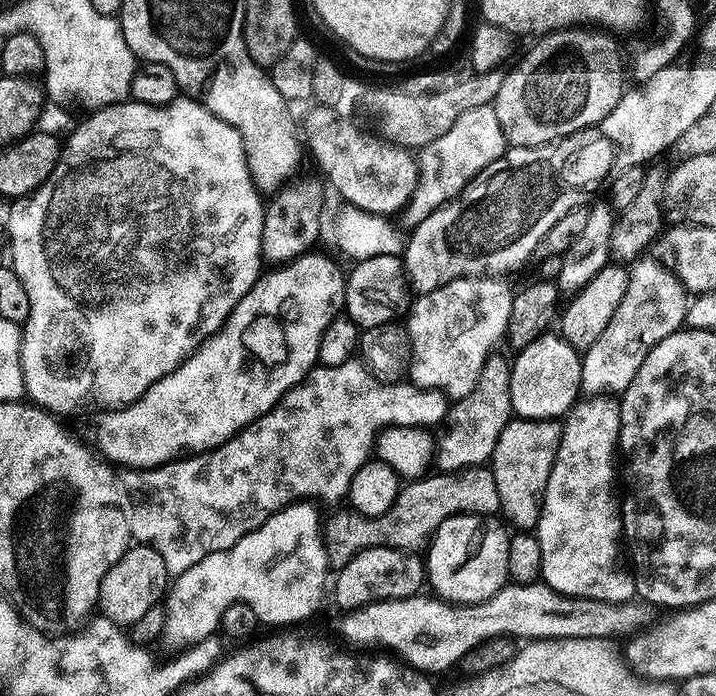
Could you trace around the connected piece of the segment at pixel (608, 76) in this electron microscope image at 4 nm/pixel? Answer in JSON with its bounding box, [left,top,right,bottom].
[494,26,626,147]

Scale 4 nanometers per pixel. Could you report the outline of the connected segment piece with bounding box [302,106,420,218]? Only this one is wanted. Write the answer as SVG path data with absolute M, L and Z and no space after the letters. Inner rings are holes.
M312 106L302 120L302 136L306 148L312 151L316 164L324 171L323 179L344 199L347 205L390 218L403 213L416 186L420 183L418 160L409 149L390 144L383 139L371 140L355 133L334 108ZM308 139L308 142L307 142Z

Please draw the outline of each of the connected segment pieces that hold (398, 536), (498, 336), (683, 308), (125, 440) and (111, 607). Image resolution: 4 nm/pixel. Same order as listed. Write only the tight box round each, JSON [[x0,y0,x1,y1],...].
[[322,466,500,570],[406,276,514,402],[581,258,689,394],[91,250,345,470],[98,544,170,626]]

